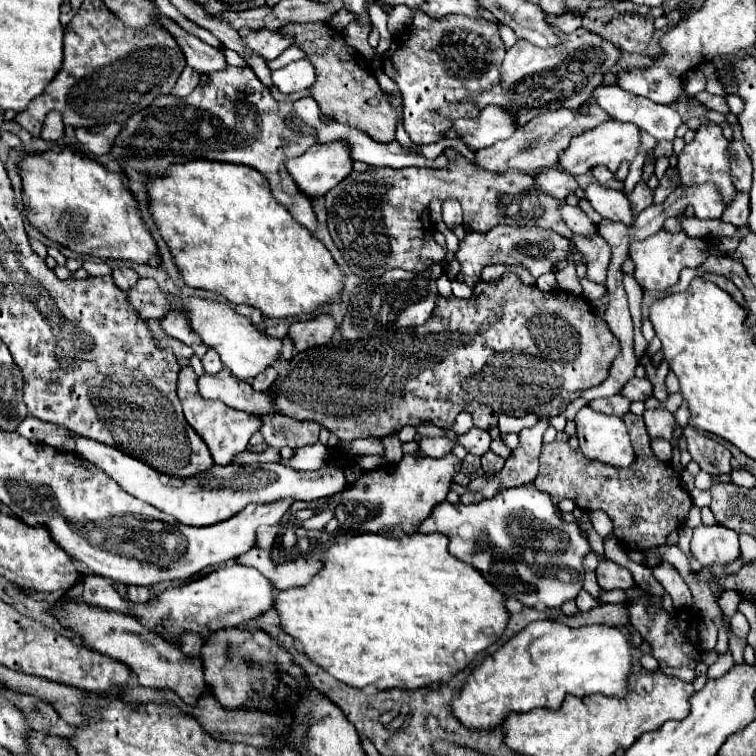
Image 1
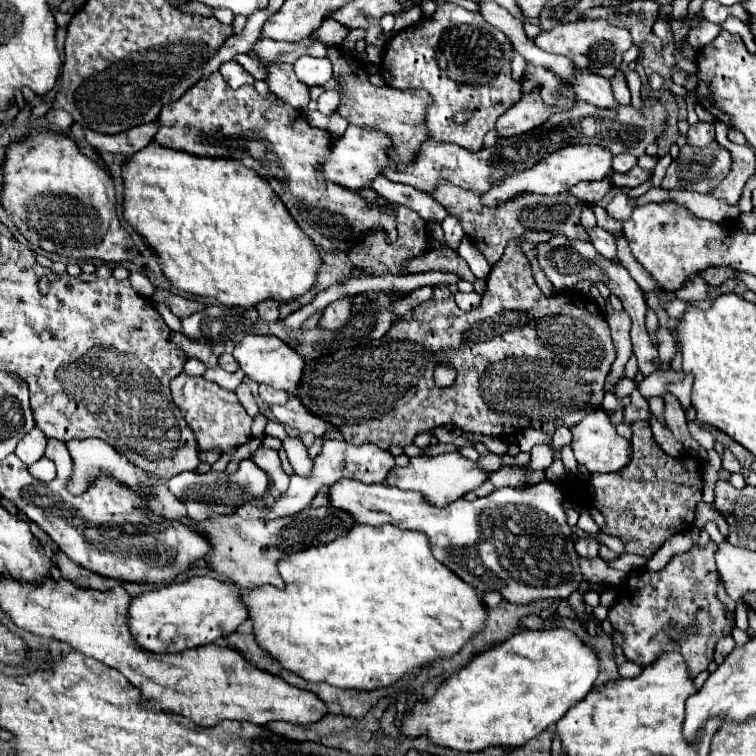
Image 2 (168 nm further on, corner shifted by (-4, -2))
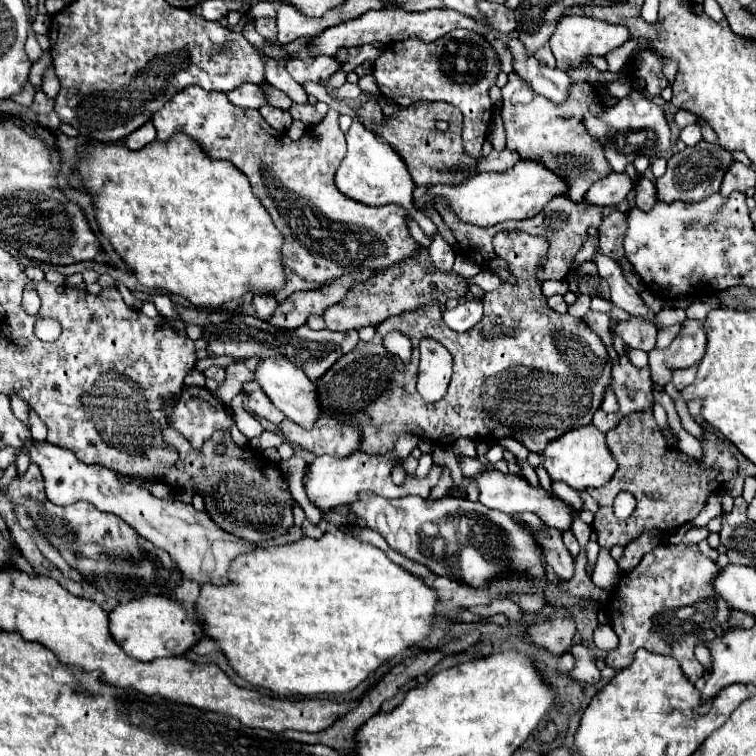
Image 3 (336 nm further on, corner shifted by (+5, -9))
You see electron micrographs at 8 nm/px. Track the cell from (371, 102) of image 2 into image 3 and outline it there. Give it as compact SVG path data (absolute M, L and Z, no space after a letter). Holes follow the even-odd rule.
M416 101L410 107L398 107L390 117L384 117L380 125L372 125L374 133L384 139L406 163L410 177L416 185L454 185L462 179L454 177L452 171L460 167L472 167L476 159L468 157L462 147L462 113L448 103ZM438 119L448 121L448 129L438 133Z

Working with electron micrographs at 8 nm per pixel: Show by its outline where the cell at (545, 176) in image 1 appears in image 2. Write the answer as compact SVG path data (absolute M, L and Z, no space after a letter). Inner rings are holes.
M605 176L603 180L593 180L593 182L579 182L577 186L573 186L569 192L573 196L577 196L581 202L589 202L589 204L597 204L603 196L609 194L609 190L613 190L613 182L609 180L609 176Z

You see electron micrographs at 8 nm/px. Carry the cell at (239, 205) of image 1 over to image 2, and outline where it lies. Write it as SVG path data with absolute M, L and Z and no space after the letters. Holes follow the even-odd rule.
M151 142L149 146L145 146L143 150L135 152L133 156L129 156L123 162L123 174L121 176L123 176L123 218L155 250L155 254L161 260L163 274L169 278L169 282L175 288L191 292L191 294L197 294L197 296L217 298L225 306L245 306L245 308L251 308L257 302L263 302L265 298L273 298L277 302L295 300L297 296L301 296L307 290L311 290L311 286L315 284L315 278L317 278L317 272L319 272L319 266L321 266L321 258L319 258L317 248L299 230L297 222L285 210L283 202L273 194L273 188L269 186L269 182L265 182L265 178L261 178L257 172L249 170L241 162L233 162L229 158L211 158L185 154L185 152L179 152L179 150L173 150L173 148L163 148L157 142Z

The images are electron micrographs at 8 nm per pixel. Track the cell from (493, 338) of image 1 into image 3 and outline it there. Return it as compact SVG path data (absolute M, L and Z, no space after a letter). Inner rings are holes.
M518 231L498 233L494 237L494 251L500 259L508 263L508 273L516 277L516 283L504 281L496 291L484 293L482 321L466 333L456 333L444 323L440 303L432 303L416 311L390 317L376 327L376 337L372 341L360 341L354 351L340 357L320 377L318 403L322 415L332 417L344 425L360 427L362 441L358 449L368 455L390 453L396 439L404 433L412 433L422 439L428 437L436 445L440 445L444 437L452 441L460 437L468 437L474 441L498 441L504 437L514 437L528 451L542 453L544 447L556 437L564 435L570 429L592 423L592 415L600 407L604 391L612 381L612 361L600 337L582 319L576 319L568 313L556 313L548 307L546 297L540 291L540 283L536 281L536 275L532 271L532 267L538 267L542 263L546 249L548 243L544 237L534 237ZM390 331L400 331L412 341L412 359L408 363L386 351L384 337ZM424 337L432 337L442 343L454 359L454 373L448 385L448 393L438 403L426 403L416 391L416 373L420 361L418 343Z

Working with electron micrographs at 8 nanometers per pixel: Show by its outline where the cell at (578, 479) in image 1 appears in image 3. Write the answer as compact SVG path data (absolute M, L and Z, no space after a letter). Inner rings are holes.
M648 411L648 413L622 417L620 423L606 433L606 441L618 463L618 469L604 487L586 489L600 505L598 513L594 515L592 527L598 535L598 545L602 549L612 549L614 545L626 547L628 543L636 541L642 533L648 533L648 531L670 533L680 529L704 509L706 499L714 489L720 489L726 481L738 475L734 455L714 433L706 431L708 441L702 445L704 459L694 461L682 451L678 451L678 447L670 447L664 435L652 429L658 429L658 425L652 413ZM620 491L630 491L636 497L636 509L624 521L620 521L612 509L614 497Z

